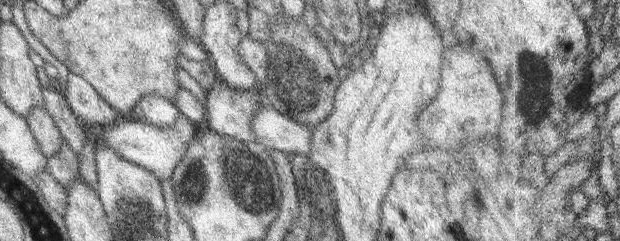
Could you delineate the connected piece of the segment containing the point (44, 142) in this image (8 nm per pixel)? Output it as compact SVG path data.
M34 108L23 118L43 156L53 156L60 149L62 138L51 116L44 109Z

